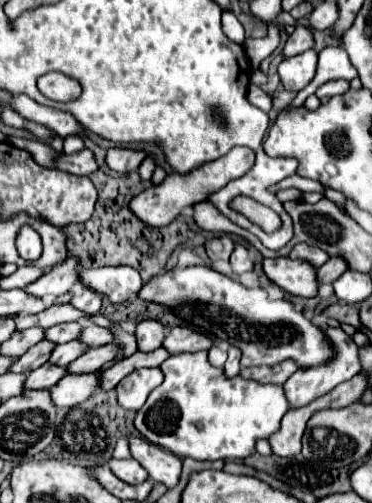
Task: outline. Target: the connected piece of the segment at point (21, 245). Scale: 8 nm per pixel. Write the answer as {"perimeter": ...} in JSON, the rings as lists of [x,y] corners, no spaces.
{"perimeter":[[[22,225],[16,237],[16,249],[24,261],[36,261],[42,253],[40,235],[30,225]]]}

